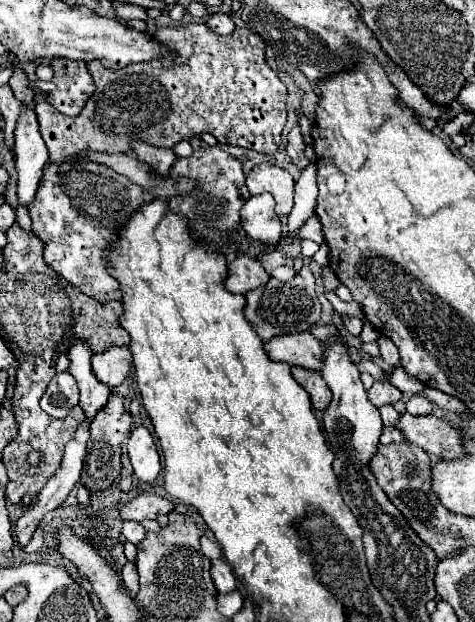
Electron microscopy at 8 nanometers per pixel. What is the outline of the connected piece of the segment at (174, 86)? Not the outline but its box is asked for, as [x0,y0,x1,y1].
[36,24,286,162]

